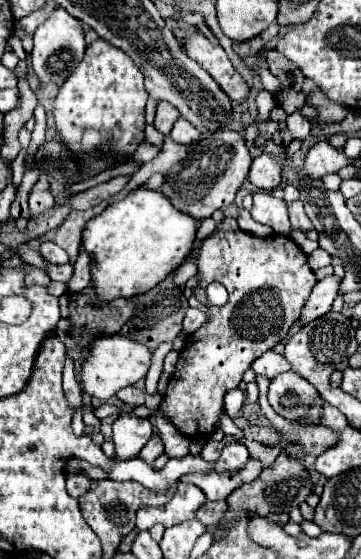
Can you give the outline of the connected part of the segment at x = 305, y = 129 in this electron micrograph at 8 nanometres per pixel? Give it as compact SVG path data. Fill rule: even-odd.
M292 113L286 119L286 129L290 131L292 139L306 139L312 131L312 123L308 119L304 119L300 113Z

